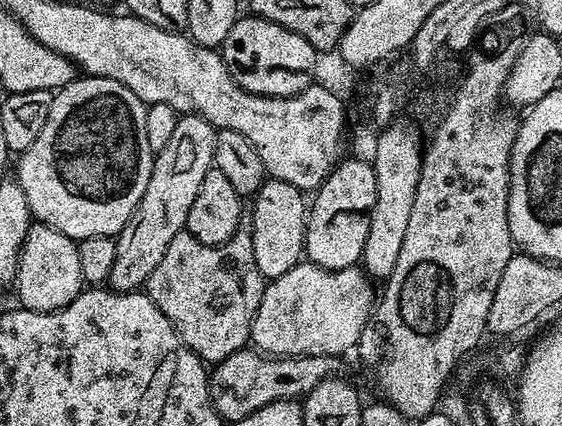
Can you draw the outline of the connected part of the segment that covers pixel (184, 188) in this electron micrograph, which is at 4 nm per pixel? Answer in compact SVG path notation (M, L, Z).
M198 114L181 115L172 132L172 140L168 140L168 145L163 150L155 153L154 167L148 176L148 188L144 188L144 196L140 196L140 204L136 204L128 224L124 224L124 228L116 236L116 261L112 263L109 289L134 292L145 287L156 264L160 264L164 252L168 252L168 244L172 244L172 236L185 231L188 208L192 208L192 203L196 200L196 192L200 189L204 176L208 176L208 172L214 165L215 152L216 131L214 125Z

